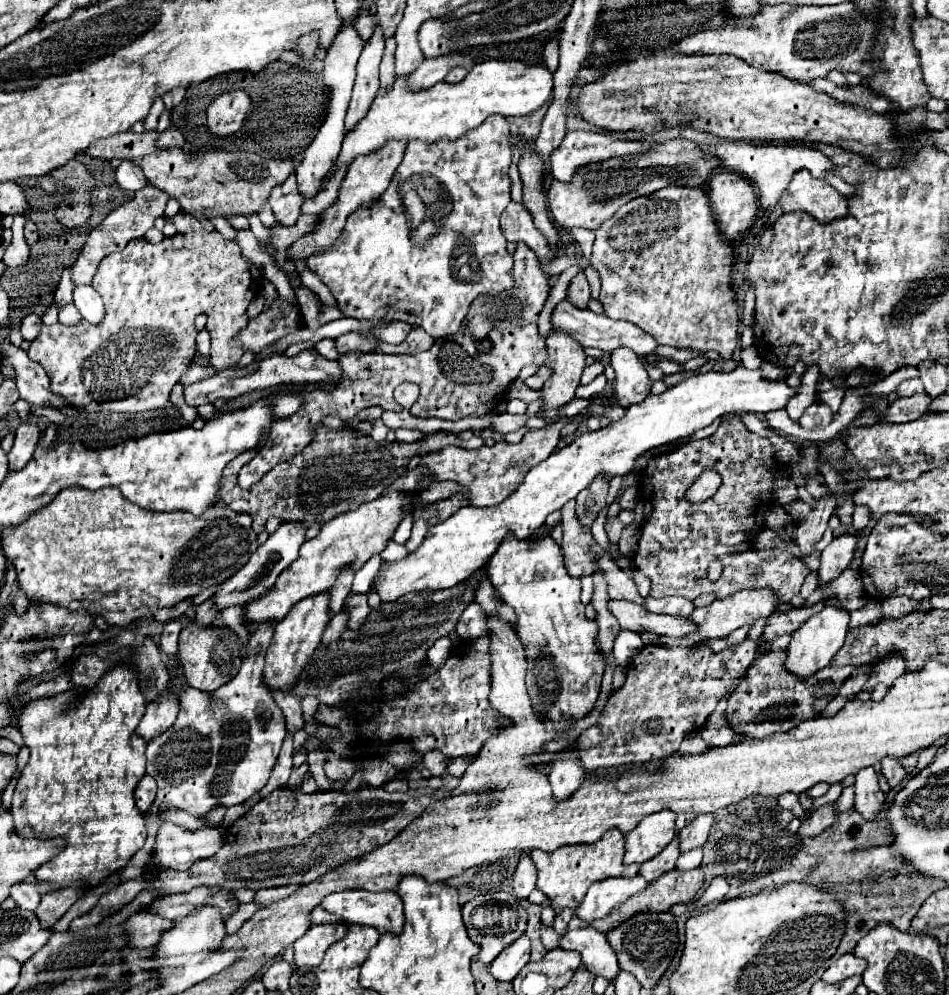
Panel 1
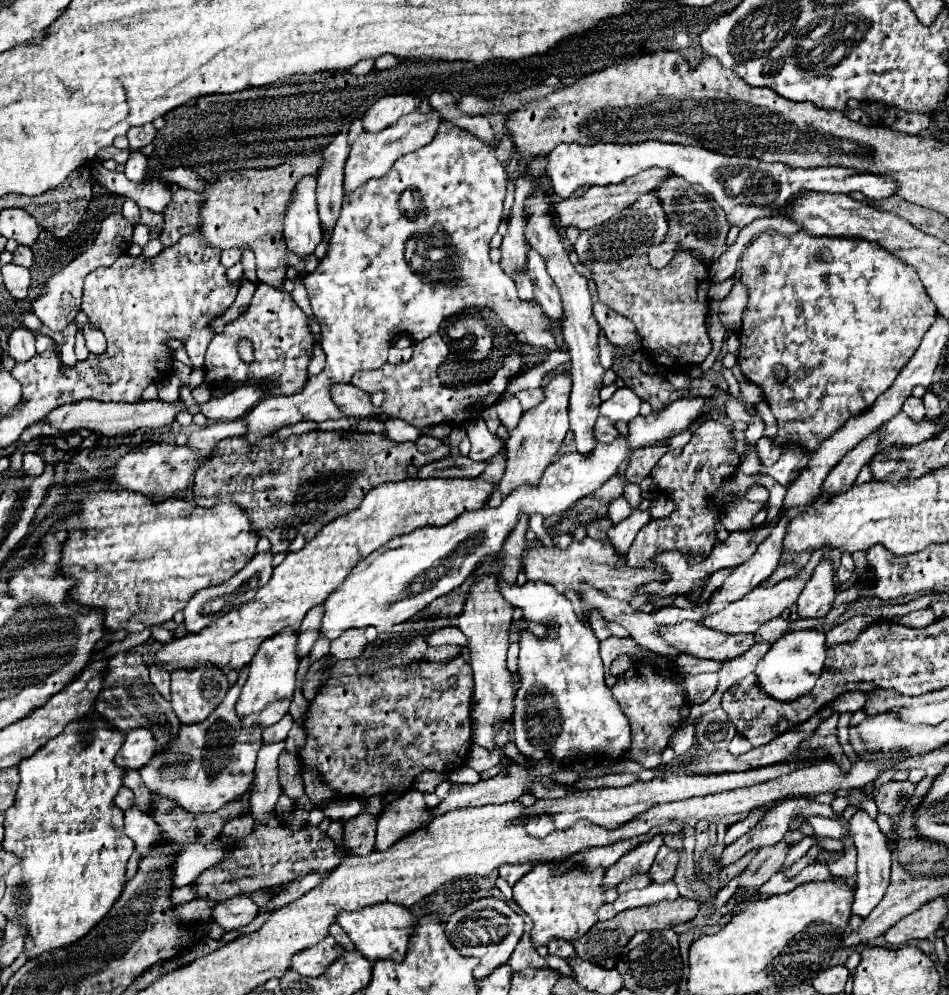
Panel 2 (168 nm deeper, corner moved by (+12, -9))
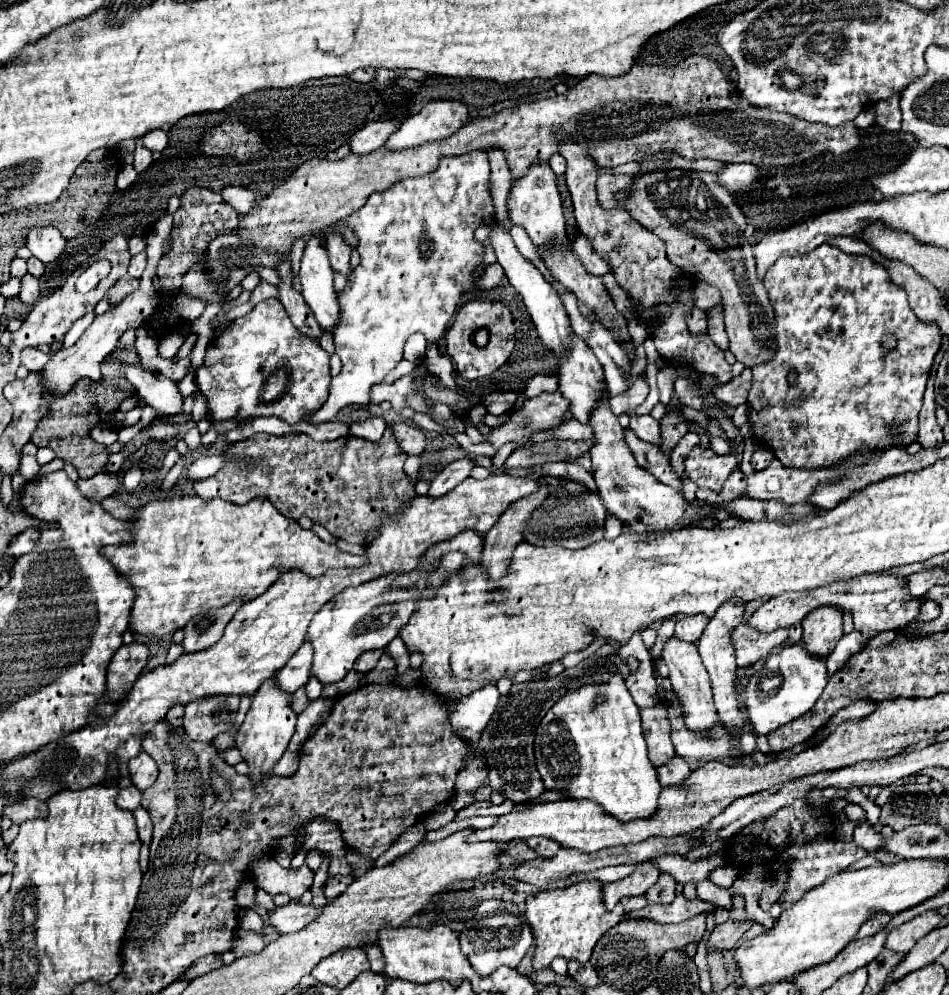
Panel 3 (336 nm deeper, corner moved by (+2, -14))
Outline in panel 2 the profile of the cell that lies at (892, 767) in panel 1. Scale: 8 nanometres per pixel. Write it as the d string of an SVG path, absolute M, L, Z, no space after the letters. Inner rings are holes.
M888 781L888 783L884 783L874 797L878 811L888 815L888 817L900 815L906 807L906 801L912 797L914 789L916 789L916 785L910 781Z

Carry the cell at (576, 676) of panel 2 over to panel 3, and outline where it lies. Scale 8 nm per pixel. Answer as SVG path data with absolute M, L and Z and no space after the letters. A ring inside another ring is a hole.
M618 672L608 674L606 682L588 682L578 690L568 690L542 718L534 740L536 766L546 790L566 790L570 798L588 798L604 806L604 812L620 818L648 818L656 812L662 786L658 784L656 770L646 756L646 742L642 736L638 706L624 686Z

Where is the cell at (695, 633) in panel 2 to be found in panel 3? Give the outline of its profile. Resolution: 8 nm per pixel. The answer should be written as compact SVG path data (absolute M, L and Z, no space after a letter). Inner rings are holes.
M740 624L740 628L734 628L732 632L732 644L736 648L736 664L740 668L752 666L786 638L788 638L788 630L776 630L764 634L764 632L756 632L754 628L748 628L748 624Z

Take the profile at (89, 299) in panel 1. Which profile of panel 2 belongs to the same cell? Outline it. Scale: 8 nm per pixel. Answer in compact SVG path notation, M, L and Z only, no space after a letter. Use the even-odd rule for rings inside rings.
M84 323L80 329L82 329L84 341L86 341L86 347L90 349L90 353L94 353L94 355L106 353L106 339L104 339L104 333L102 331L90 327L88 323Z

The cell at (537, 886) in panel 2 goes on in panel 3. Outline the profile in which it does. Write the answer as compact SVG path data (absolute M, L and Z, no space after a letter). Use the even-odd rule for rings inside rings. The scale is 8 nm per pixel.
M582 880L576 884L570 884L566 888L558 888L558 890L540 890L536 894L530 894L526 898L526 920L534 930L536 936L536 950L534 950L534 970L542 970L548 968L550 962L556 956L562 956L566 960L574 958L578 962L588 962L594 944L598 942L598 938L610 930L612 926L616 926L622 918L624 918L624 908L618 904L612 912L606 910L604 906L604 892L602 892L602 882L600 880Z

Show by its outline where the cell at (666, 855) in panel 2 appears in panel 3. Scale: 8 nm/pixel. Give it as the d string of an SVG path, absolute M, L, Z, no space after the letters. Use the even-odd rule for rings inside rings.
M660 874L658 882L646 892L650 904L668 904L676 898L676 880L670 874Z

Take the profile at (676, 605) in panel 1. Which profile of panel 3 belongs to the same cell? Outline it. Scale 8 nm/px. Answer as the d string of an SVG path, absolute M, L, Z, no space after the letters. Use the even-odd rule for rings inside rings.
M696 614L696 616L684 616L676 622L674 636L686 642L696 642L700 638L700 632L704 630L704 624L708 624L708 616Z

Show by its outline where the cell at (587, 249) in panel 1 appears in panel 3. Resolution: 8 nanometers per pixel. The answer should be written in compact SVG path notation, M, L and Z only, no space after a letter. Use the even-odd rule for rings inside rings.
M654 172L638 182L632 182L628 174L604 174L598 176L596 190L603 209L624 208L648 230L656 230L656 234L666 242L668 260L674 266L690 272L696 280L706 280L710 286L718 286L724 302L724 324L730 352L738 362L754 366L772 358L776 348L774 312L764 284L758 280L752 246L744 238L746 218L732 196L716 184L714 172ZM620 188L630 190L630 198L624 204L614 200L614 194Z

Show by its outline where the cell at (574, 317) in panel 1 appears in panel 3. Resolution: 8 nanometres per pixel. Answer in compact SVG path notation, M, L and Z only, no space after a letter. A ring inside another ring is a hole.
M474 150L462 156L442 156L438 168L426 176L404 178L392 184L384 192L374 192L362 208L346 218L358 238L356 250L360 254L360 264L350 272L346 288L338 292L340 320L334 326L336 354L342 360L342 372L332 378L328 400L304 420L308 424L324 424L340 416L340 411L348 406L368 405L368 392L372 384L384 380L402 358L404 342L410 334L421 332L428 342L438 342L450 318L454 316L458 304L462 304L464 292L470 290L492 290L500 286L506 278L498 264L484 266L484 244L474 238L474 232L484 222L494 222L494 204L490 194L490 164L484 150ZM482 266L482 274L476 278L474 270Z

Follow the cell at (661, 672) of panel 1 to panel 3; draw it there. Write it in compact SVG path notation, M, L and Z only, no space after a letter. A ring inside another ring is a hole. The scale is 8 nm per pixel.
M660 700L658 706L640 708L642 718L642 730L648 744L648 752L656 754L656 758L650 758L654 768L664 766L668 760L674 758L674 746L670 740L670 720L668 720L668 702Z

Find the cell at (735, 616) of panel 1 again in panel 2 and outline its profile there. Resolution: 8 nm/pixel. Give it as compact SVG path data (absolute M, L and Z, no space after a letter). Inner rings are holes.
M818 551L818 553L814 553L814 555L810 557L808 565L806 565L804 569L800 569L796 575L792 575L792 577L788 577L788 579L782 579L780 583L776 583L776 585L772 585L772 587L768 587L768 589L756 587L756 589L750 591L744 599L734 601L734 603L730 603L724 611L706 617L706 619L704 619L704 625L708 625L708 627L714 629L714 631L724 631L724 633L756 633L762 623L766 623L766 621L770 621L770 619L774 619L774 617L780 617L780 613L782 613L784 609L788 609L788 607L792 607L792 605L796 603L798 595L802 593L806 581L812 577L812 573L814 573L814 569L816 569L816 565L818 565L820 561L822 561L822 553Z

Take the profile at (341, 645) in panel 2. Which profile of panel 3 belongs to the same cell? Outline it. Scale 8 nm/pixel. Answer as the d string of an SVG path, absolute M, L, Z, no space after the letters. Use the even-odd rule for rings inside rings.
M368 650L368 652L364 652L362 656L358 656L358 660L354 662L354 670L356 672L370 672L374 666L376 666L376 662L380 660L380 656L384 654L384 650Z

